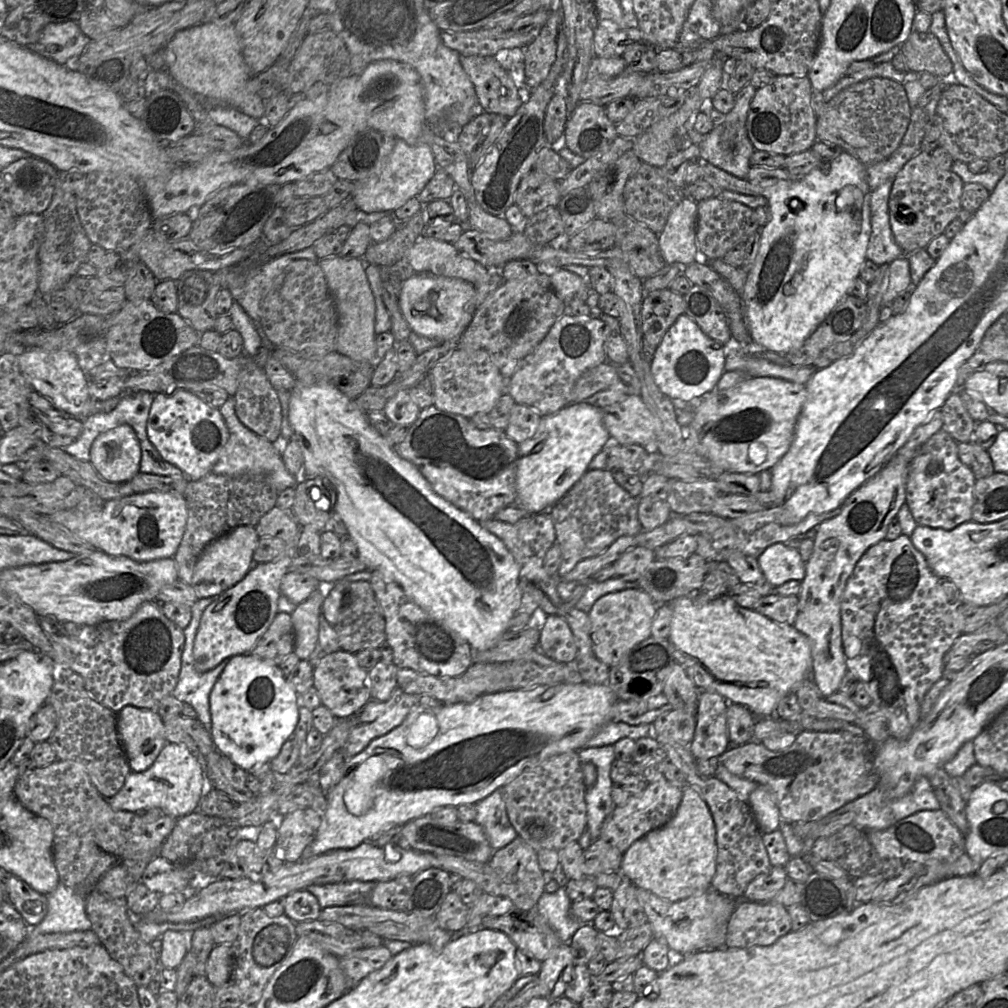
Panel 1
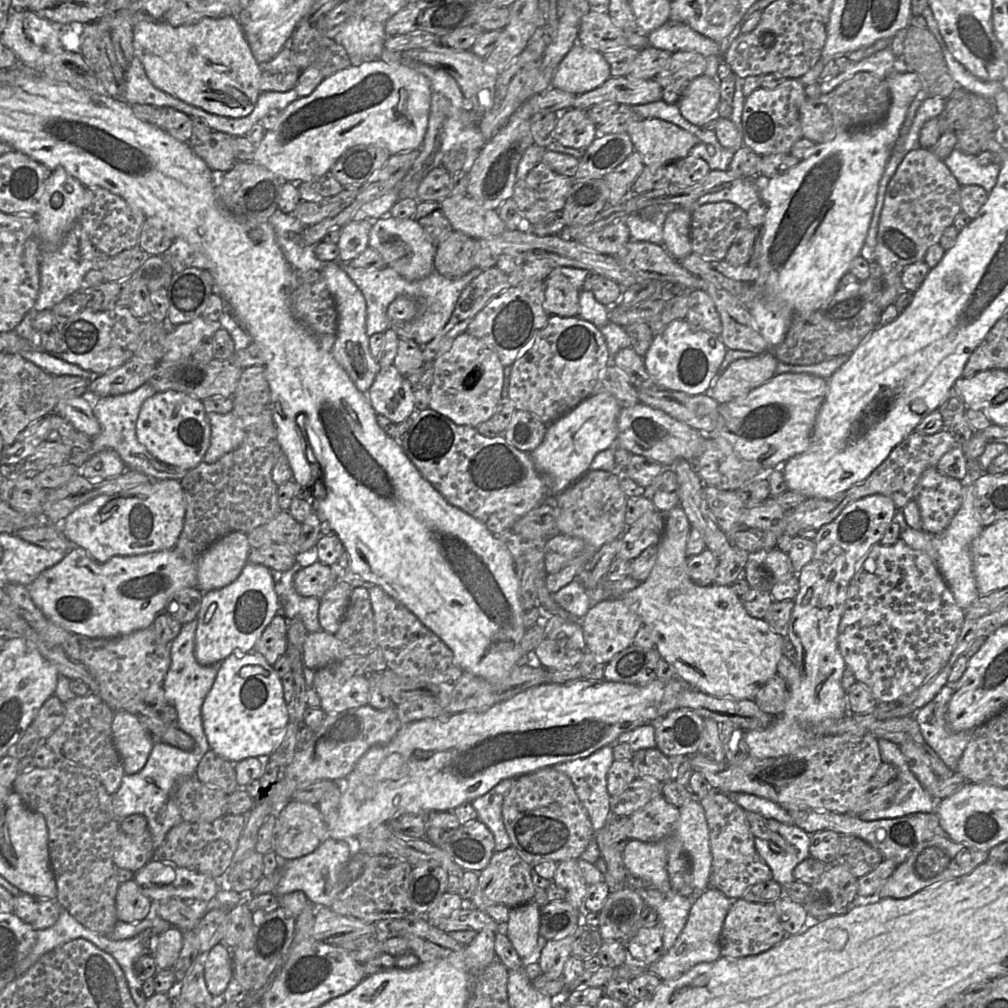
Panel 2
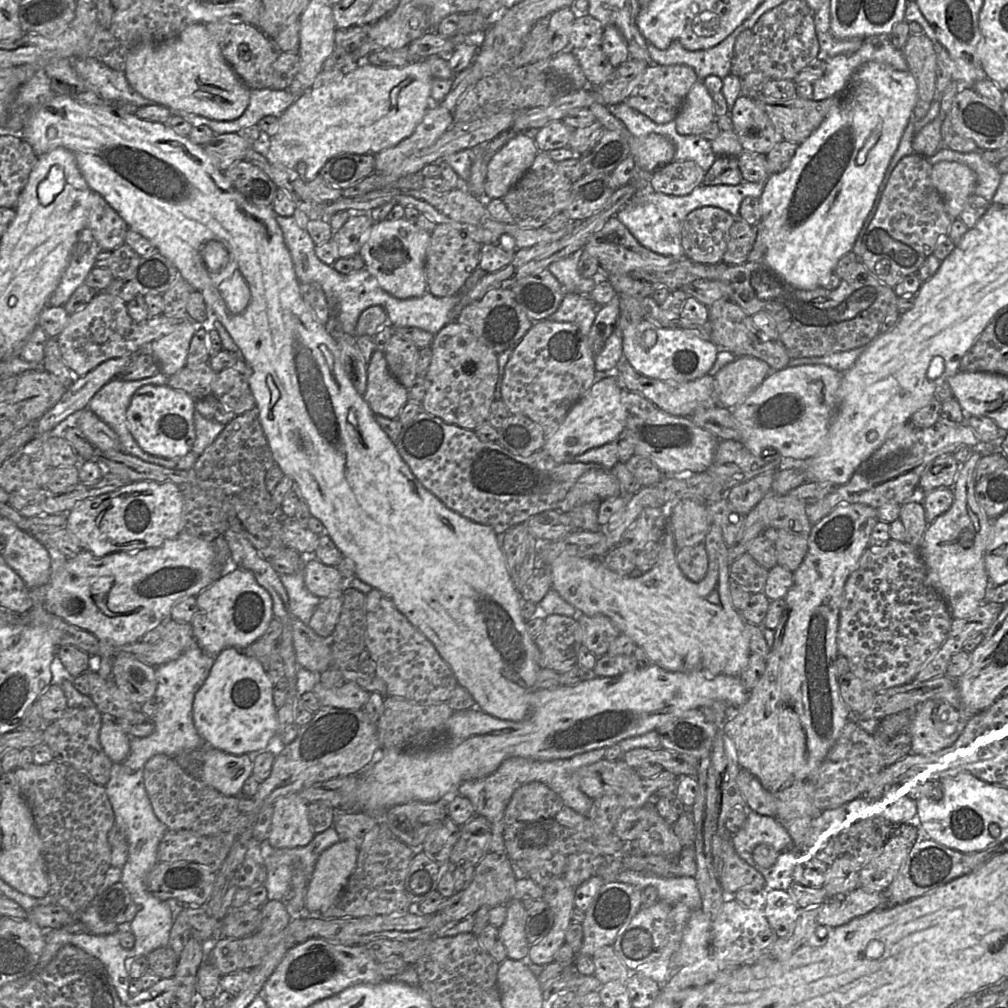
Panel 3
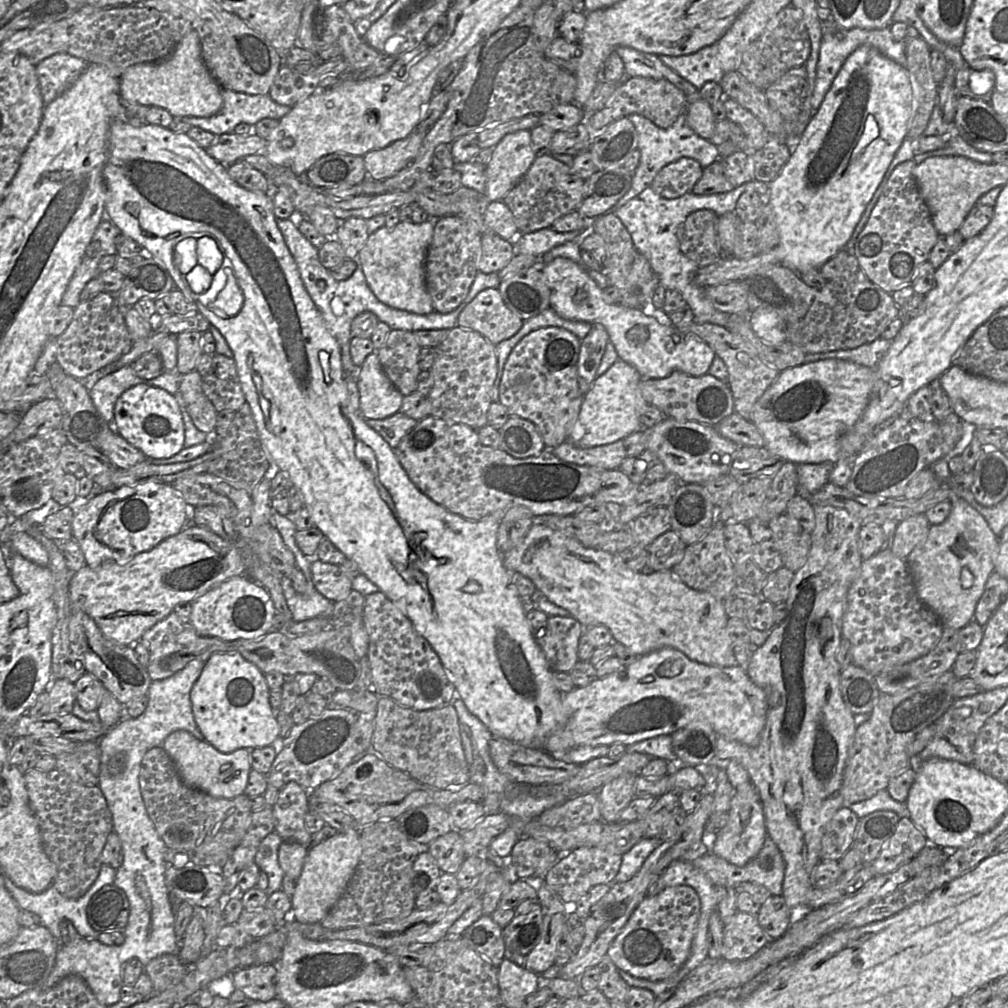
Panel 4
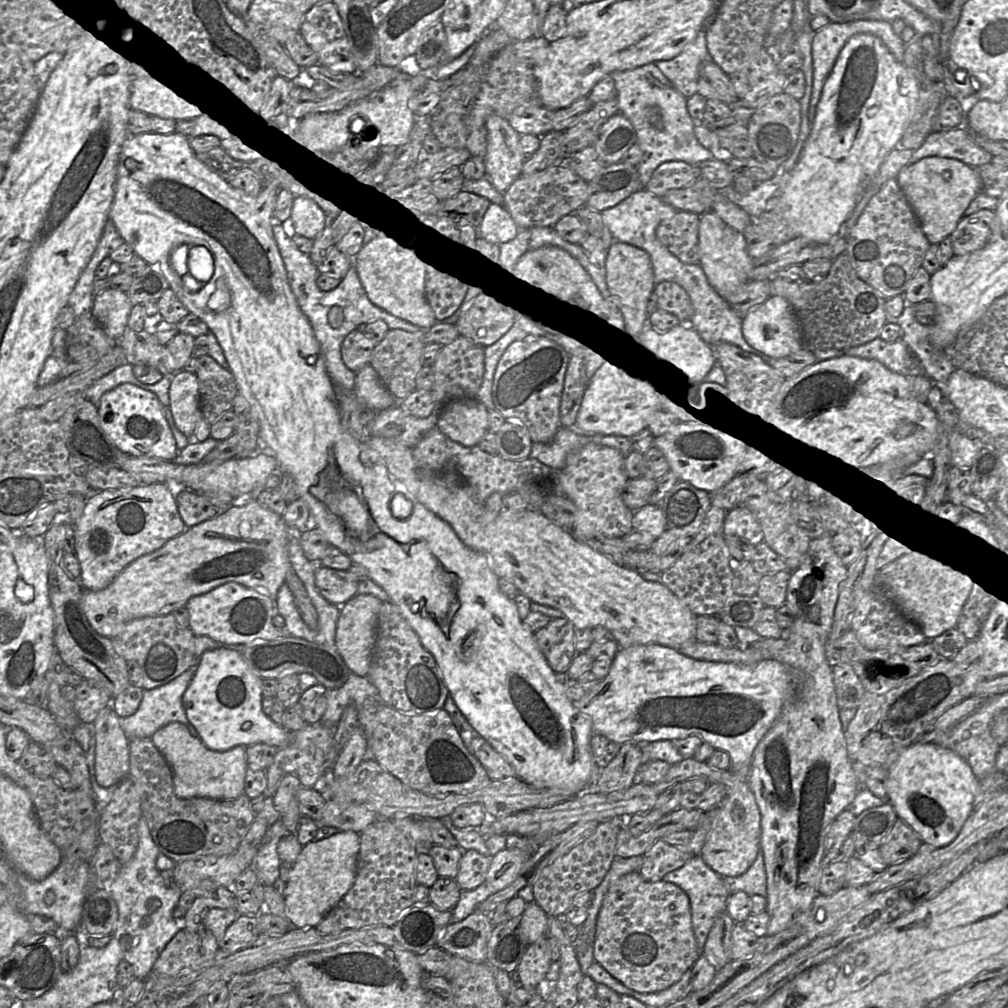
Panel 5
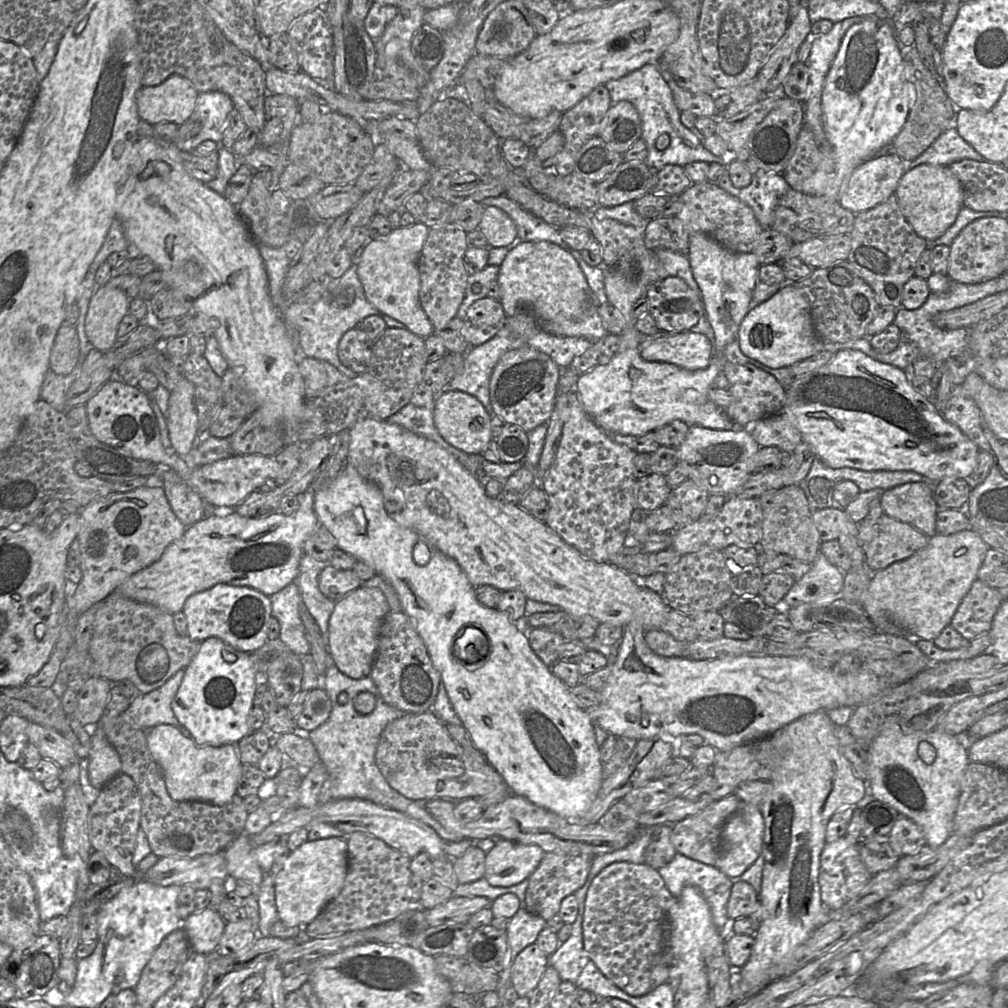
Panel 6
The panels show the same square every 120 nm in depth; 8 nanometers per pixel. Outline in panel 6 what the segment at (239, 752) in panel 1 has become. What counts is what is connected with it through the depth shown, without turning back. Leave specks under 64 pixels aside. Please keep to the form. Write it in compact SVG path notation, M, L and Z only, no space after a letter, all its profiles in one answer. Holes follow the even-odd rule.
M210 637L200 643L197 654L185 668L171 707L198 747L237 744L249 734L248 718L254 707L256 685L262 682L266 682L265 673L256 671L256 659L251 653ZM294 733L273 735L276 747L290 759L282 768L294 767L302 777L319 762L316 748L309 739L301 738Z

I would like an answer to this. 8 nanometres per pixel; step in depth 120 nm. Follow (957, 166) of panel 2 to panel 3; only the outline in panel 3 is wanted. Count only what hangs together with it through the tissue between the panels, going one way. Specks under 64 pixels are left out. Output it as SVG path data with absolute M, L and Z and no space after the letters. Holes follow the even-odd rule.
M940 148L933 156L925 158L932 165L941 161L948 161L968 166L977 176L974 194L983 197L988 202L992 201L1002 175L996 165L984 161L979 151L959 153L948 148Z

